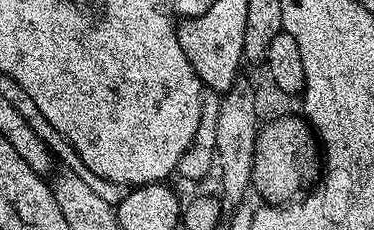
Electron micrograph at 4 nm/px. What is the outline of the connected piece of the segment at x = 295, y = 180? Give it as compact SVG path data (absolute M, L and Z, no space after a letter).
M297 117L274 118L258 131L250 185L253 193L258 193L266 201L263 203L289 204L303 193L305 182L313 183L319 177L320 143L305 117Z

